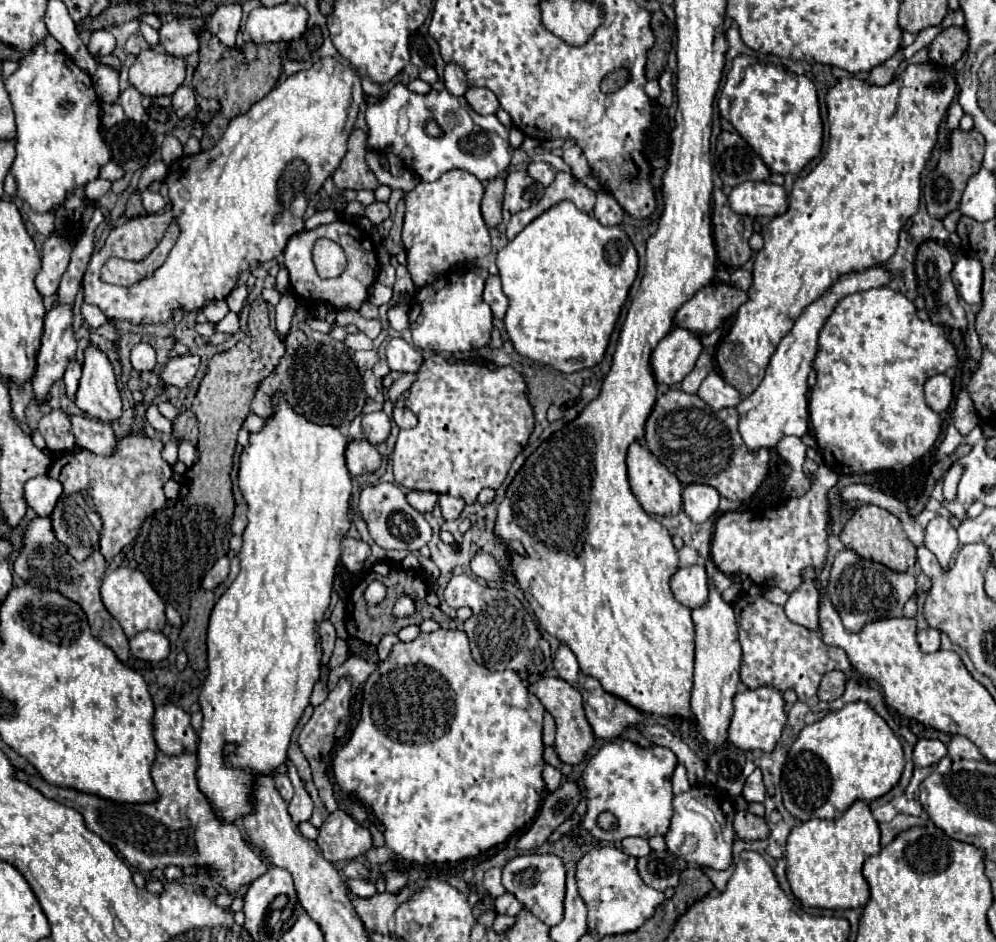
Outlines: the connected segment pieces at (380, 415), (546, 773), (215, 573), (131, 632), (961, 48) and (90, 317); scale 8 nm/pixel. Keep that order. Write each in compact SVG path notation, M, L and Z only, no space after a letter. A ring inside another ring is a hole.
M383 410L363 416L363 434L373 446L385 442L389 438L389 432L391 432L391 418Z
M547 764L545 770L543 770L543 780L545 780L545 784L547 784L549 790L557 790L557 788L559 788L561 776L563 776L563 774L561 774L555 766L551 766L551 764Z
M223 556L221 560L217 560L217 564L207 572L205 580L203 580L203 588L205 590L213 590L215 586L219 586L229 574L229 558Z
M117 568L117 570L109 572L103 578L103 584L101 584L101 598L103 598L103 604L105 604L107 612L121 624L127 638L131 638L131 636L135 636L143 630L161 632L167 624L165 602L159 598L159 594L153 590L149 580L139 570Z
M949 26L931 42L929 60L937 62L939 66L951 66L963 56L967 46L969 36L965 32L965 26Z
M87 302L81 304L81 316L83 316L83 320L85 320L91 328L99 328L101 324L107 322L107 316L105 316L97 306L87 304Z

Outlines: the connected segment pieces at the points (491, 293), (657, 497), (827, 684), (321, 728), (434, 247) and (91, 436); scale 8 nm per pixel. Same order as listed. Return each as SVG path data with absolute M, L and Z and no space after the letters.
M489 276L485 282L485 290L483 290L483 300L491 306L491 312L495 318L503 318L507 312L507 296L501 288L501 280L499 276Z
M641 442L631 444L631 448L627 452L627 472L629 472L631 490L633 490L635 498L639 500L639 504L643 506L643 510L647 514L675 516L681 510L681 506L683 506L683 502L681 502L681 492L683 492L681 482Z
M831 670L823 676L821 682L821 690L823 690L823 702L841 698L845 692L845 684L847 684L847 674L839 672L839 670Z
M341 678L337 682L337 686L329 692L327 700L315 708L313 716L309 718L309 722L301 728L299 740L297 740L301 752L305 754L309 766L311 766L313 782L315 782L315 786L319 790L319 798L323 800L323 804L325 804L325 808L329 812L337 810L337 802L333 798L333 784L331 784L331 776L329 776L329 754L331 754L331 748L333 748L333 742L335 742L337 726L349 718L349 700L351 700L351 680L349 678Z
M465 170L445 172L435 182L419 182L405 194L403 246L407 252L409 274L417 286L431 284L459 262L471 262L491 252L489 230L479 210L481 198L483 184Z
M73 414L71 418L71 432L75 436L77 446L91 450L95 454L109 454L115 448L115 432L109 424L101 420L93 420L81 414Z

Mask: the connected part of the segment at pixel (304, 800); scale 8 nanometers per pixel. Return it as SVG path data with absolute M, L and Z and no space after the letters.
M289 774L289 776L291 776L291 782L293 782L293 788L295 788L295 796L289 802L289 814L291 814L295 824L301 824L301 822L307 822L311 818L313 802L311 802L301 778L297 774Z

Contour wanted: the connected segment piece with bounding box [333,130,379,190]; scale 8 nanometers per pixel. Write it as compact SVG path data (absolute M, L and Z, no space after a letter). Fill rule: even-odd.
M353 130L347 144L347 154L341 160L341 166L333 174L333 182L337 188L347 190L375 190L379 184L369 172L365 164L365 152L367 152L367 134L363 130Z

